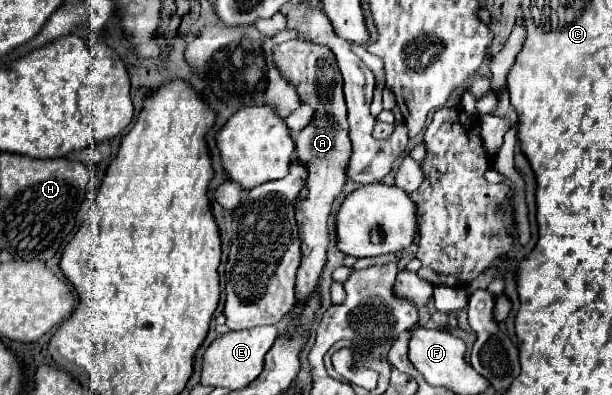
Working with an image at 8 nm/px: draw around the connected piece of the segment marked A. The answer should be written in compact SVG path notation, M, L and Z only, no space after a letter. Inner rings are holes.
M290 39L286 43L274 45L272 51L272 61L276 63L276 69L280 71L280 75L284 75L284 79L288 79L288 83L292 83L300 95L302 103L308 103L316 113L318 119L312 119L312 123L308 123L308 127L304 127L304 131L298 133L294 145L296 145L296 163L304 163L304 167L308 167L308 179L304 183L304 195L296 199L296 223L300 227L300 251L302 251L302 261L296 273L296 305L300 307L300 303L304 303L304 299L308 297L308 293L314 293L318 287L318 279L320 273L326 265L326 247L328 247L328 215L332 211L332 203L336 199L336 195L342 191L346 179L344 179L344 167L348 167L348 151L352 151L352 145L348 143L348 121L346 121L346 103L344 103L344 93L342 93L342 79L340 79L340 71L336 67L336 59L332 55L332 51L328 47L322 47L318 43L312 41L304 41L304 39Z

